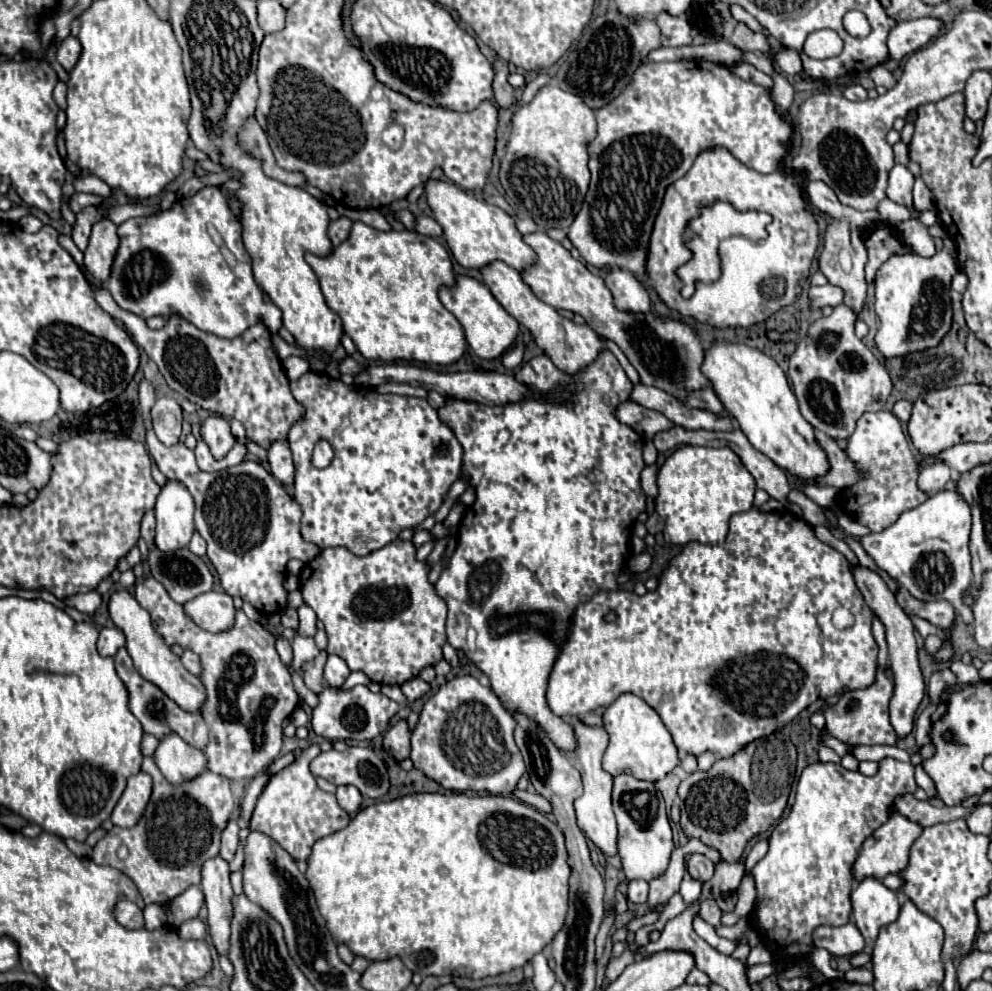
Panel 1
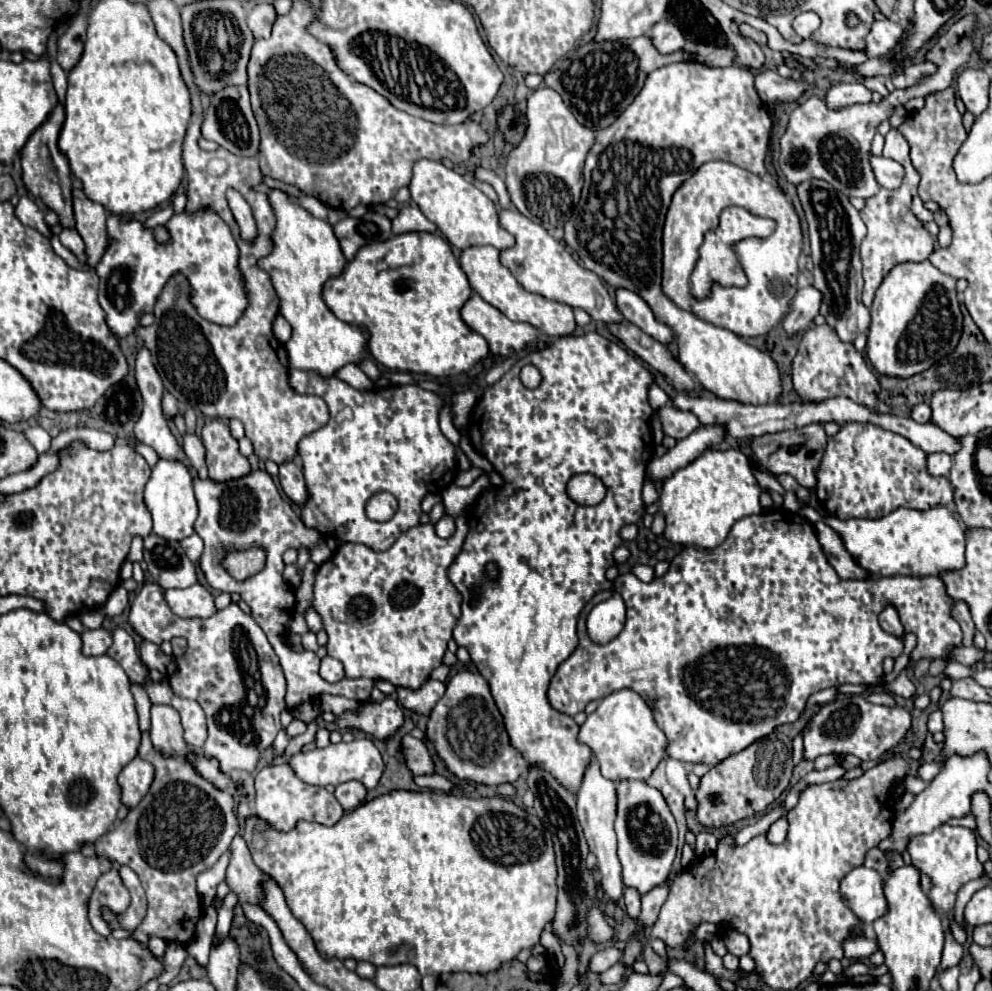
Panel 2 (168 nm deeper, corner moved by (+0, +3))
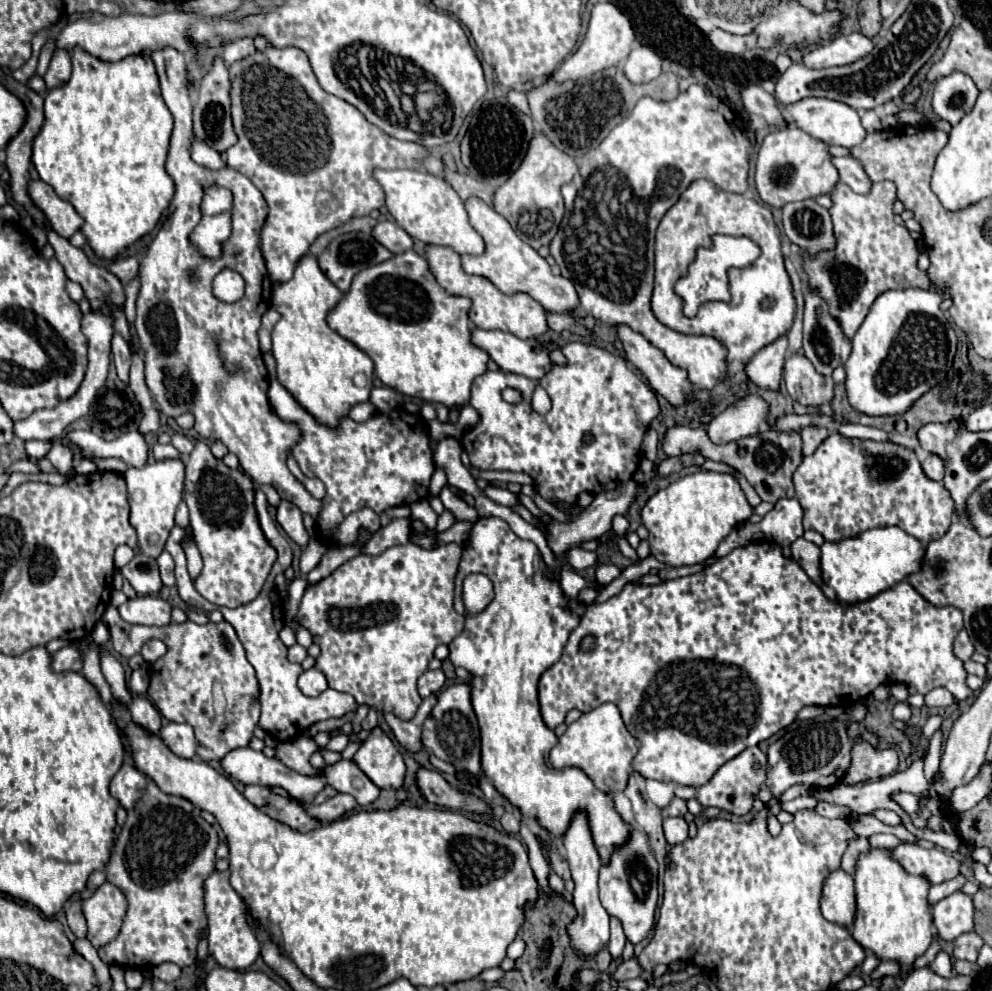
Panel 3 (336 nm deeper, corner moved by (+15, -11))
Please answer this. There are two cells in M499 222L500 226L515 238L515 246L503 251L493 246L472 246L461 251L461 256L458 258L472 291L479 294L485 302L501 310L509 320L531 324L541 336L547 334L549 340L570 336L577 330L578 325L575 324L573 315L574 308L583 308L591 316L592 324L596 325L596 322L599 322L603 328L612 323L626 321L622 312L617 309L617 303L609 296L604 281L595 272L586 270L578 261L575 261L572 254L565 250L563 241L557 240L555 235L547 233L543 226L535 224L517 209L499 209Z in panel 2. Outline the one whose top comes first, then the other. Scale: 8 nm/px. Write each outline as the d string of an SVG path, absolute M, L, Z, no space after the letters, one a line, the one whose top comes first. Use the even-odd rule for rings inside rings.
M499 209L500 226L515 238L515 246L500 251L501 263L511 270L517 282L532 294L539 294L558 304L567 304L571 309L583 308L591 316L592 324L596 322L606 328L612 323L623 323L626 318L617 309L617 303L609 296L605 283L595 272L586 270L572 254L565 250L563 241L557 240L539 224L526 218L517 209Z
M472 246L461 251L460 255L458 262L467 275L472 291L479 294L485 302L489 302L489 304L501 310L509 320L527 322L527 324L534 326L541 336L547 334L549 340L570 336L577 330L578 325L575 324L573 309L567 304L558 304L539 296L539 294L527 292L517 282L515 276L511 274L511 270L508 270L501 263L500 250L497 250L497 248L493 246Z

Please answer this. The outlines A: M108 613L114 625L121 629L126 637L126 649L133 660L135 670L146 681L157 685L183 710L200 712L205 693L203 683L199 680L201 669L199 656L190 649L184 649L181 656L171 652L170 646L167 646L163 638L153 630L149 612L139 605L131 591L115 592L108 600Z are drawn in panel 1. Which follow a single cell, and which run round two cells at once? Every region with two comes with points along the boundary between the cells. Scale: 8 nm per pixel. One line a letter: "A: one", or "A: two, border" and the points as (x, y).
A: two, border (180, 656), (179, 660), (183, 666), (198, 676)

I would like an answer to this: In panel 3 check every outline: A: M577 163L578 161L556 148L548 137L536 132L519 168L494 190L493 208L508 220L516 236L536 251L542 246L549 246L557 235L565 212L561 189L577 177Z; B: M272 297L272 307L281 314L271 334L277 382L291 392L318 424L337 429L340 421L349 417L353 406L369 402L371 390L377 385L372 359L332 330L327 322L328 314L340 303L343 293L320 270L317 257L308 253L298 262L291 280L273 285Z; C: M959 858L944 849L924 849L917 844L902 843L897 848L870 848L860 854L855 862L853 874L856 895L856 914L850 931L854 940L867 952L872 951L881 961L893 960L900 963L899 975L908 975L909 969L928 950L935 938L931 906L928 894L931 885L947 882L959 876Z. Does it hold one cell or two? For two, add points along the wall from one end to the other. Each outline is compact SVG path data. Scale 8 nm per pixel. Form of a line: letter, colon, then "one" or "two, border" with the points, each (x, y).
A: one
B: one
C: two, border (893, 850), (892, 856), (906, 871), (913, 874), (923, 874), (931, 884)

